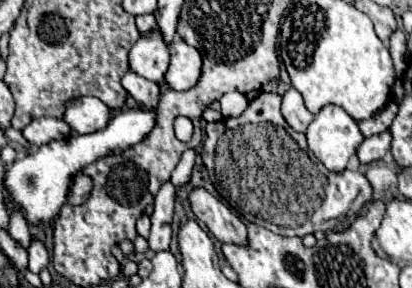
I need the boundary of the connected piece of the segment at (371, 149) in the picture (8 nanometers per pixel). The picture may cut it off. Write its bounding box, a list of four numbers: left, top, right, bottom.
[357,131,391,163]

